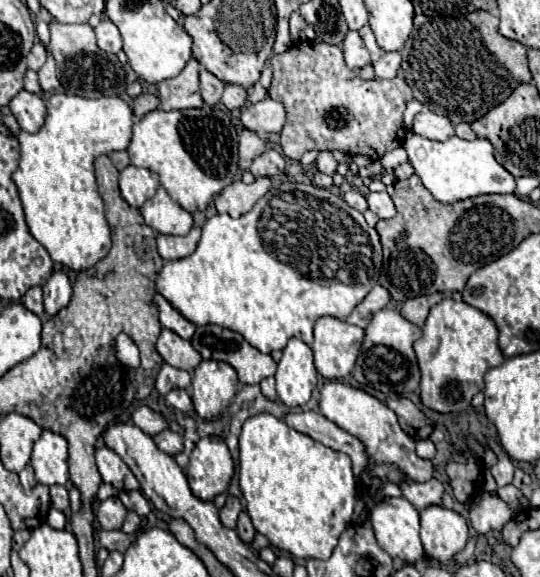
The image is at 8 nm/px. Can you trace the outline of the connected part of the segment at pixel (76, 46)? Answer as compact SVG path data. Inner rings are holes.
M50 21L50 51L56 59L58 79L66 93L80 97L104 97L104 95L124 95L126 87L136 81L136 73L126 63L122 65L116 55L100 51L96 45L96 35L90 25L66 25Z

